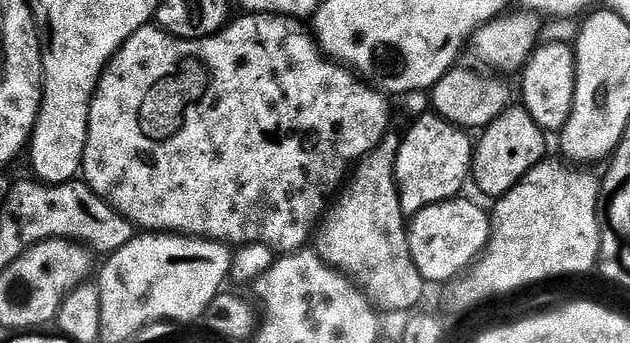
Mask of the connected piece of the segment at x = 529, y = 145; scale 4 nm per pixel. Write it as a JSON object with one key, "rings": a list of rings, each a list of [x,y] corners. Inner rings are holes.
{"rings":[[[516,104],[503,110],[490,125],[483,127],[484,134],[474,146],[472,156],[471,181],[492,200],[501,198],[510,188],[524,181],[533,168],[545,161],[544,138],[546,131],[541,128],[525,110],[523,105]]]}

